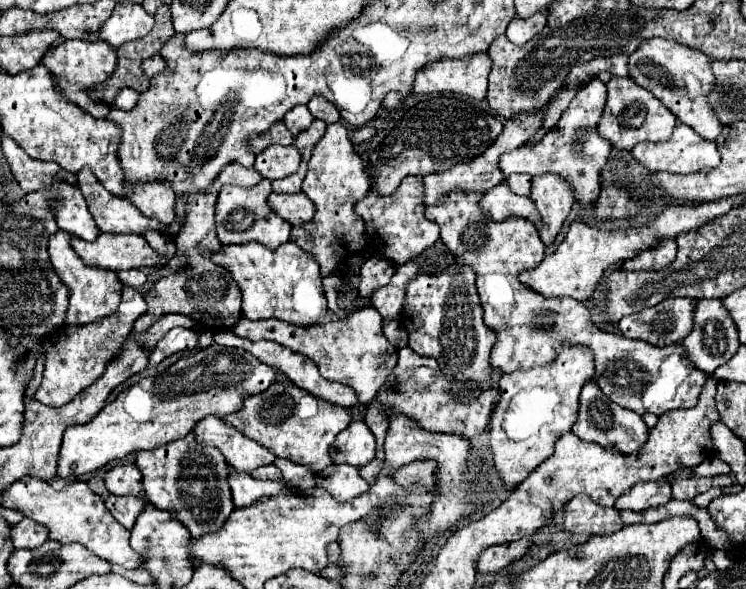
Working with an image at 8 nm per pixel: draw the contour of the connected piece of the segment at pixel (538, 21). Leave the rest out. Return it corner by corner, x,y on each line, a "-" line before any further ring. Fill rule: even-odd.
535,13
531,19
515,17
509,23
509,27
507,27
507,37
515,45
523,45
523,43
527,43
531,37
535,37
545,27
545,21
547,21
547,17
543,13

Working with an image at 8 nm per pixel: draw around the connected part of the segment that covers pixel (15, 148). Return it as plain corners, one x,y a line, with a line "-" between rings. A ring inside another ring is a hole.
5,135
1,137
1,149
11,167
15,181
21,185
25,193
45,189
47,185
51,185
51,181
59,173
59,165
31,159
23,149
19,149
19,145
13,139

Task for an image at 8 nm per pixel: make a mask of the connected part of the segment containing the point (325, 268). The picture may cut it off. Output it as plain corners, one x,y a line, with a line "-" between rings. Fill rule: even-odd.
341,121
331,123
311,153
307,177
303,181
303,193
315,203
315,217
301,227
293,227
289,241
297,243
305,253
315,257
323,277
341,277
337,291
351,291
349,279
357,275
369,257
375,255
375,249
365,233
365,223
353,211
353,205
365,197
369,189
369,177
363,171
361,157
355,153
349,141
347,127

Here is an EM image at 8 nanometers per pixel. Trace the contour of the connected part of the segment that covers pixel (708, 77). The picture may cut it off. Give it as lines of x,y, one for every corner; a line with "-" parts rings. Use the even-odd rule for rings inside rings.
653,37
651,41
643,41
643,45
631,53
629,75
637,85
649,89
681,123
689,125
697,135
703,139
719,137
723,125
719,125
715,113
707,103
707,95
715,83
711,73
711,57
703,55
697,49
687,49
675,41

